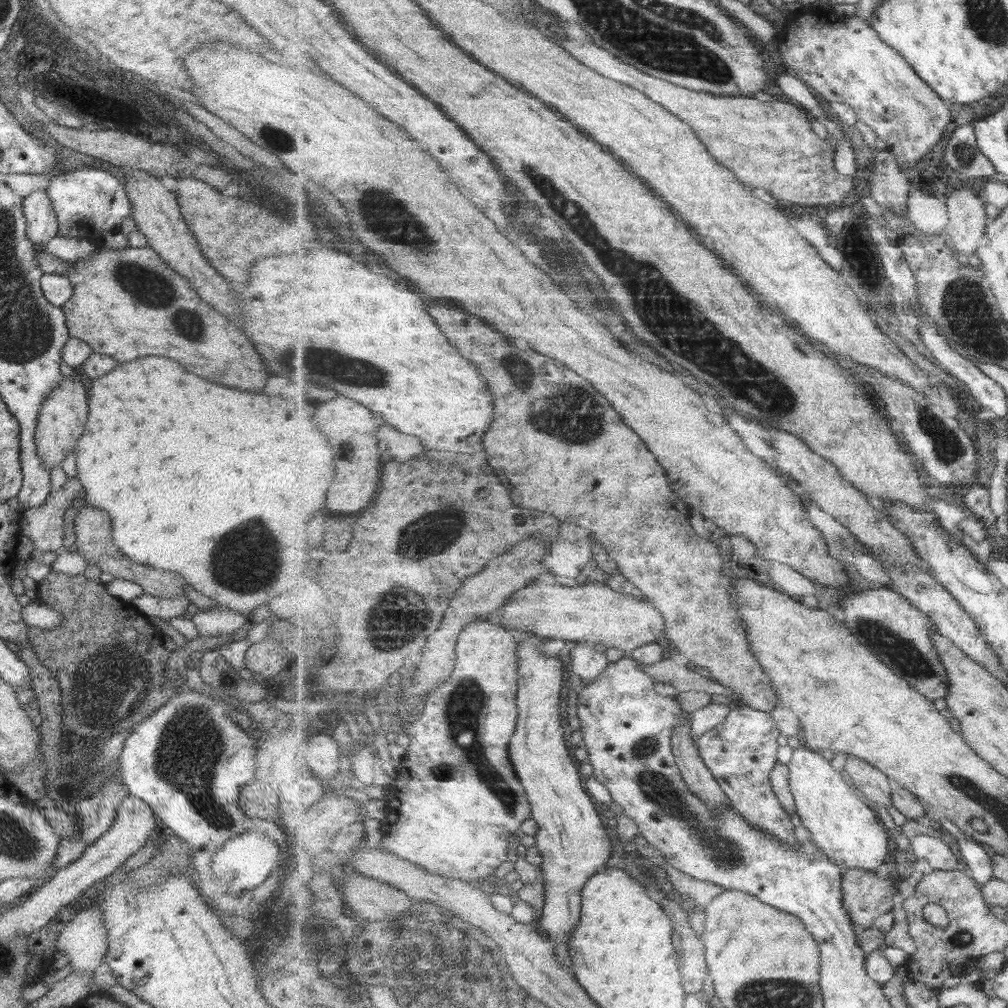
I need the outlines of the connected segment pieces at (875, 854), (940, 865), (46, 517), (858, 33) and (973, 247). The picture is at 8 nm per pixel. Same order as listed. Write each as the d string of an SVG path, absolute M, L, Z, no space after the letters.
M802 742L794 749L788 767L791 770L792 793L796 798L796 814L802 826L810 831L812 841L837 867L844 871L863 868L877 873L881 864L887 860L888 830L881 823L874 807L864 800L846 775L835 770L829 761L825 755L812 751Z
M920 834L909 842L915 859L924 859L932 870L957 870L962 861L957 850L952 849L943 839Z
M68 478L59 491L50 492L39 506L22 508L21 520L18 520L20 535L29 538L35 550L58 552L63 549L63 511L70 506L79 490L80 480Z
M814 4L802 5L799 10L791 13L791 15L786 18L782 33L783 42L779 46L779 52L788 70L792 69L797 77L804 80L817 91L826 102L848 104L856 113L859 121L867 124L879 139L889 144L887 148L891 148L891 152L895 154L898 165L903 172L909 172L911 168L916 168L915 164L919 164L919 160L923 160L927 154L930 154L933 151L933 146L937 146L937 142L943 138L945 128L951 124L951 110L947 107L948 102L941 98L940 94L937 94L937 91L933 90L933 87L929 86L928 82L925 82L925 79L916 73L916 70L904 59L904 55L902 55L900 51L895 50L892 46L889 46L888 43L881 40L880 34L864 18L856 15L852 17L844 15L838 16L829 6L819 7Z
M951 190L946 205L950 221L944 231L945 237L955 253L965 260L975 254L989 225L983 197L971 190Z

